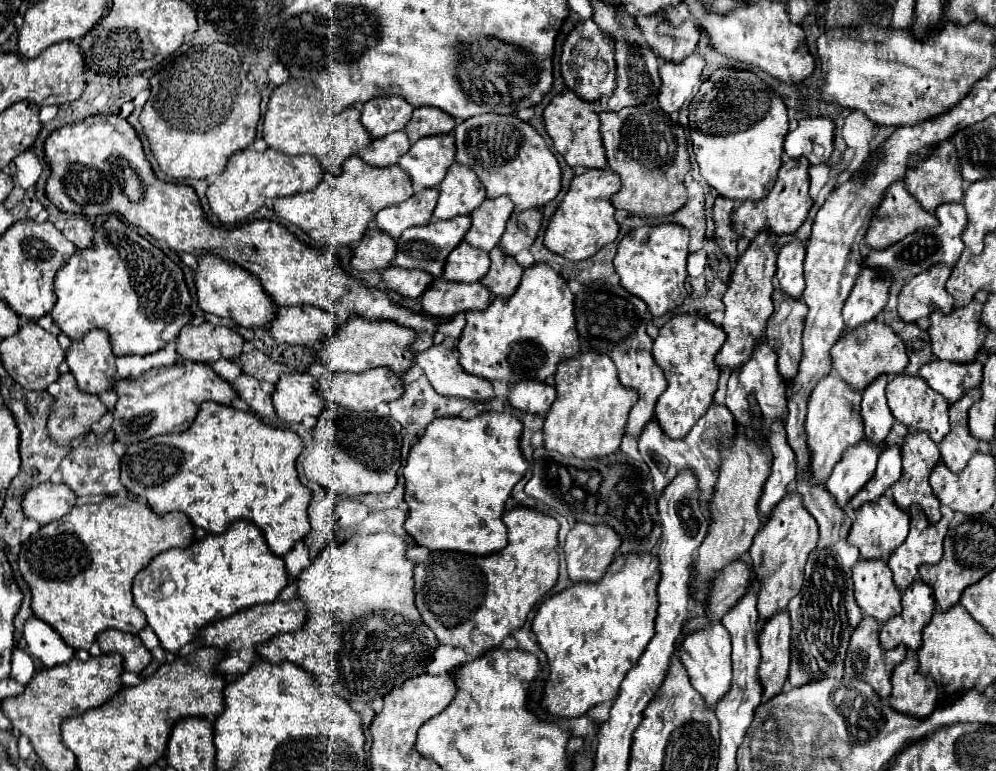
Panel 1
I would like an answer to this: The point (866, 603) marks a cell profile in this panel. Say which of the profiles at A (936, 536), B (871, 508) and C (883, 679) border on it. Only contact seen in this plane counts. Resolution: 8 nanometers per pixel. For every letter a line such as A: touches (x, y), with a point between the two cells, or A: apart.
A: touches (892, 577)
B: touches (874, 558)
C: touches (873, 617)

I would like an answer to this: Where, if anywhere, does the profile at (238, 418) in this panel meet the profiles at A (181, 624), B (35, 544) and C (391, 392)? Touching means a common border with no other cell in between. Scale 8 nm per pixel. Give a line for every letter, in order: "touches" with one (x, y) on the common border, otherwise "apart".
A: touches (255, 525)
B: touches (166, 513)
C: apart

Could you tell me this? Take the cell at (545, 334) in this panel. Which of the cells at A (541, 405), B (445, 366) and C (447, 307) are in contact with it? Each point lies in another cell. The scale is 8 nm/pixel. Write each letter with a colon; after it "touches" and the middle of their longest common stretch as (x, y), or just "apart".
A: touches (527, 380)
B: touches (470, 373)
C: touches (478, 310)

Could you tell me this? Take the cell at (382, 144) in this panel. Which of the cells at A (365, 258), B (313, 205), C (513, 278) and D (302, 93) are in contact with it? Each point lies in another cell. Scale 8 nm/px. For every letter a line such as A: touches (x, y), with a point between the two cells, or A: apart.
A: apart
B: touches (372, 165)
C: apart
D: touches (364, 146)

